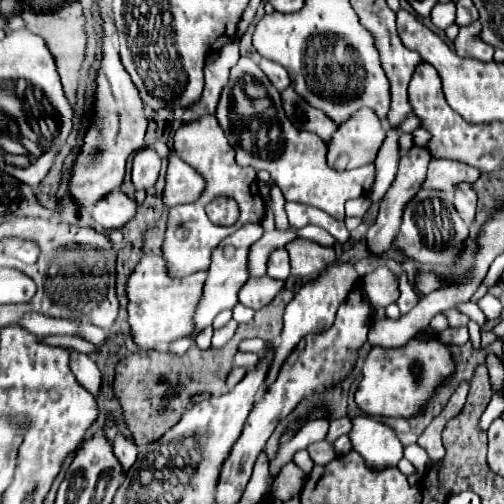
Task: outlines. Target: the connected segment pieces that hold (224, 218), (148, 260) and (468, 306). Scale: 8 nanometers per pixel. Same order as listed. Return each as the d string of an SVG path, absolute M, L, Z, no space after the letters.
M217 196L207 204L207 216L219 226L231 226L239 218L239 206L229 196Z
M153 248L153 252L145 254L127 278L127 324L133 344L139 350L151 350L167 346L175 338L187 336L193 328L191 316L203 292L205 278L207 278L205 272L195 272L191 276L171 280L165 272L165 262L161 252Z
M468 301L465 304L461 304L458 306L458 310L463 314L469 316L471 320L479 324L479 326L483 326L487 320L485 320L485 316L483 316L483 312L477 304L472 304L471 301Z

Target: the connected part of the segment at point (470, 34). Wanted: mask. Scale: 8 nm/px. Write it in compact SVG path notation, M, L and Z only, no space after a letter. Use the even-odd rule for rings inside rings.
M473 22L469 26L459 28L459 34L453 44L455 44L455 52L461 58L477 58L477 60L491 58L491 52L485 54L485 50L483 50L483 40L479 38L479 32L481 32L479 22Z

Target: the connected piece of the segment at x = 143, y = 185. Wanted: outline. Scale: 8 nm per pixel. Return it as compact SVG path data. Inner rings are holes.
M143 148L135 154L133 158L133 168L131 168L131 178L137 190L147 190L157 182L161 170L161 158L157 156L155 150Z

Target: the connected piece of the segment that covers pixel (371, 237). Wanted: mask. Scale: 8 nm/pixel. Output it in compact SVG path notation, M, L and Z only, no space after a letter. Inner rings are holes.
M413 146L411 150L407 150L403 154L403 158L399 160L399 170L397 170L397 176L393 180L393 184L389 186L385 198L381 200L381 206L379 206L379 216L375 220L375 224L367 230L367 244L369 244L369 250L373 254L383 254L391 248L391 242L393 238L397 236L397 230L399 230L399 224L401 224L401 214L403 214L403 208L405 204L415 196L415 192L421 188L421 182L425 180L425 172L427 172L427 164L431 162L431 154L427 152L427 148L417 148Z

